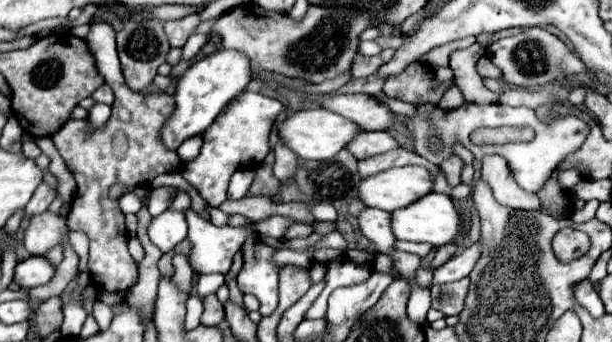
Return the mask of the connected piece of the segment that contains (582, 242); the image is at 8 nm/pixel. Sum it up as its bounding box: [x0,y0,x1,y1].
[553,230,590,260]

